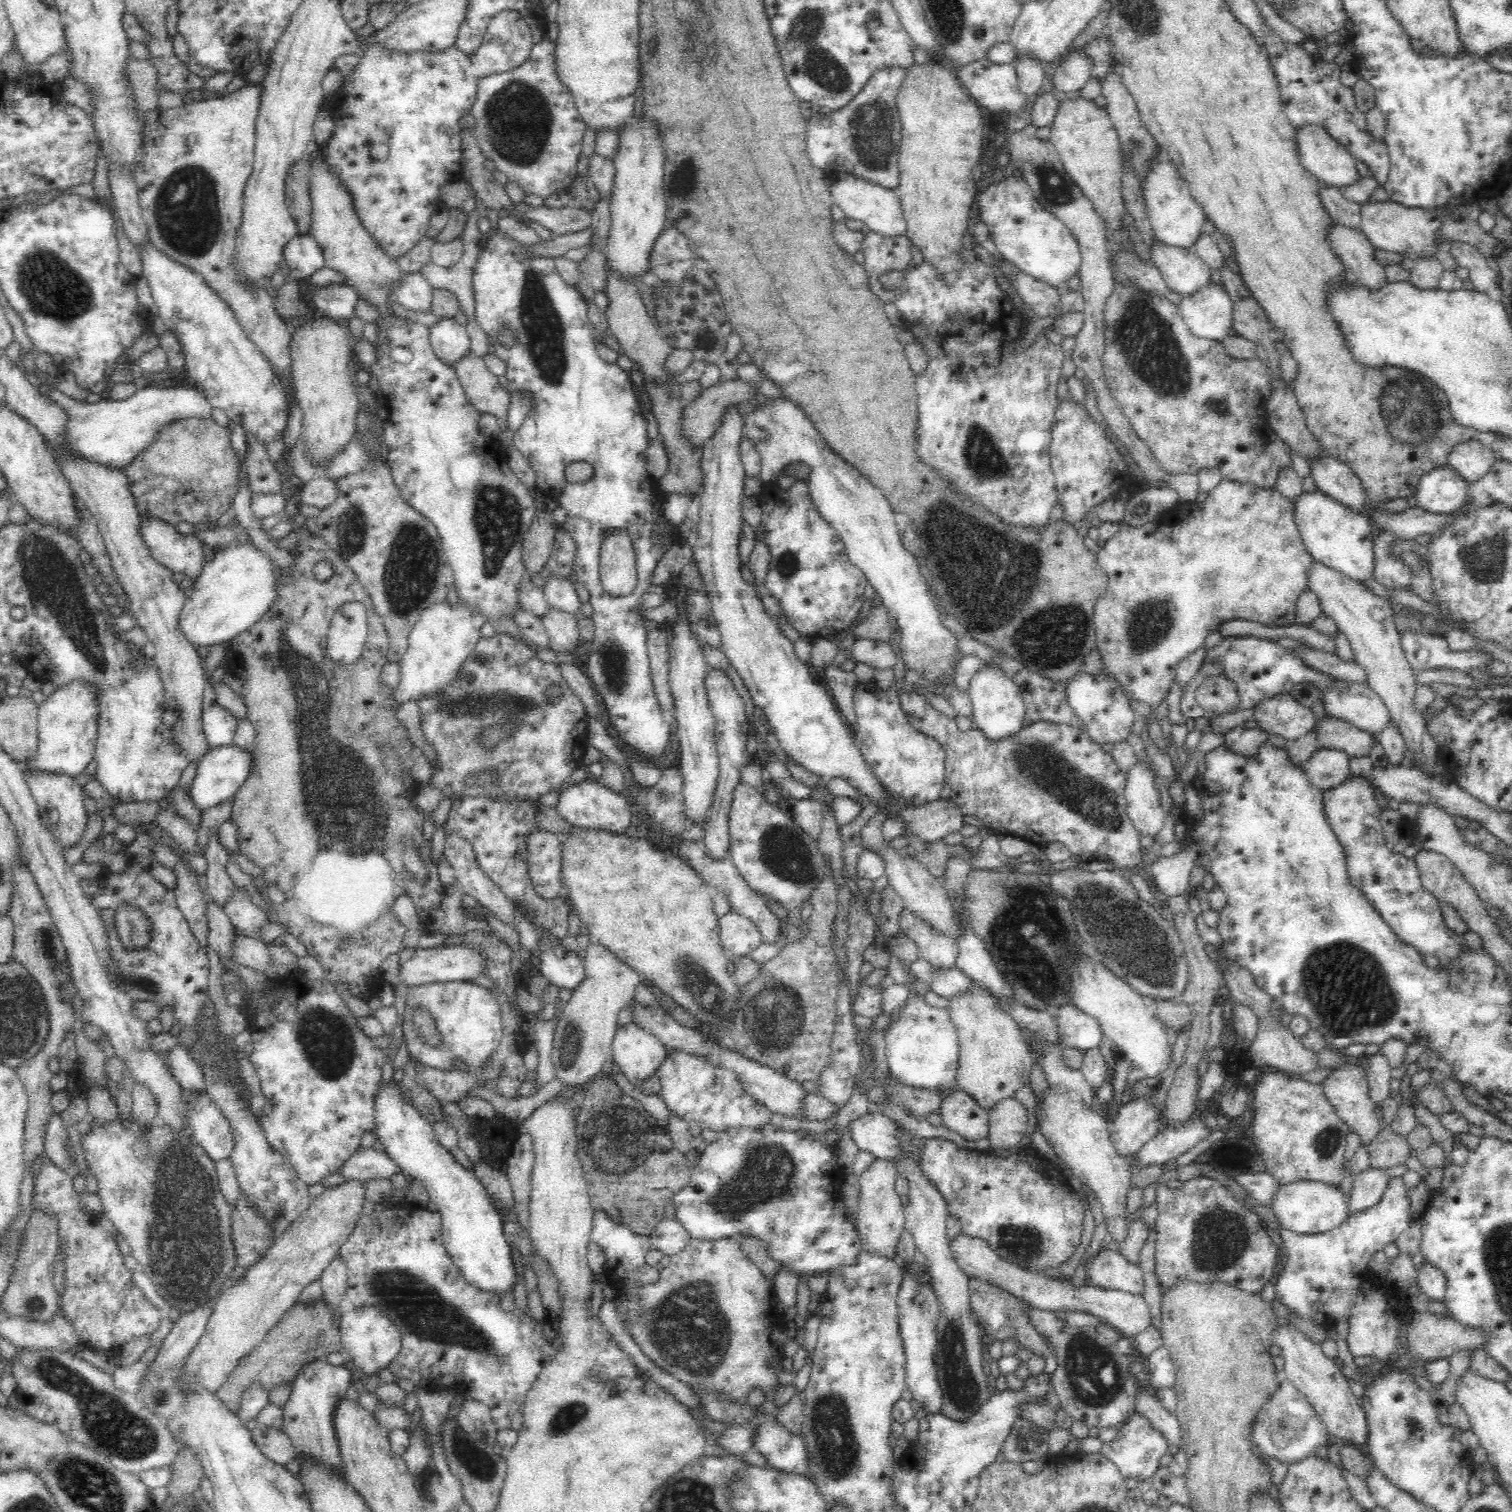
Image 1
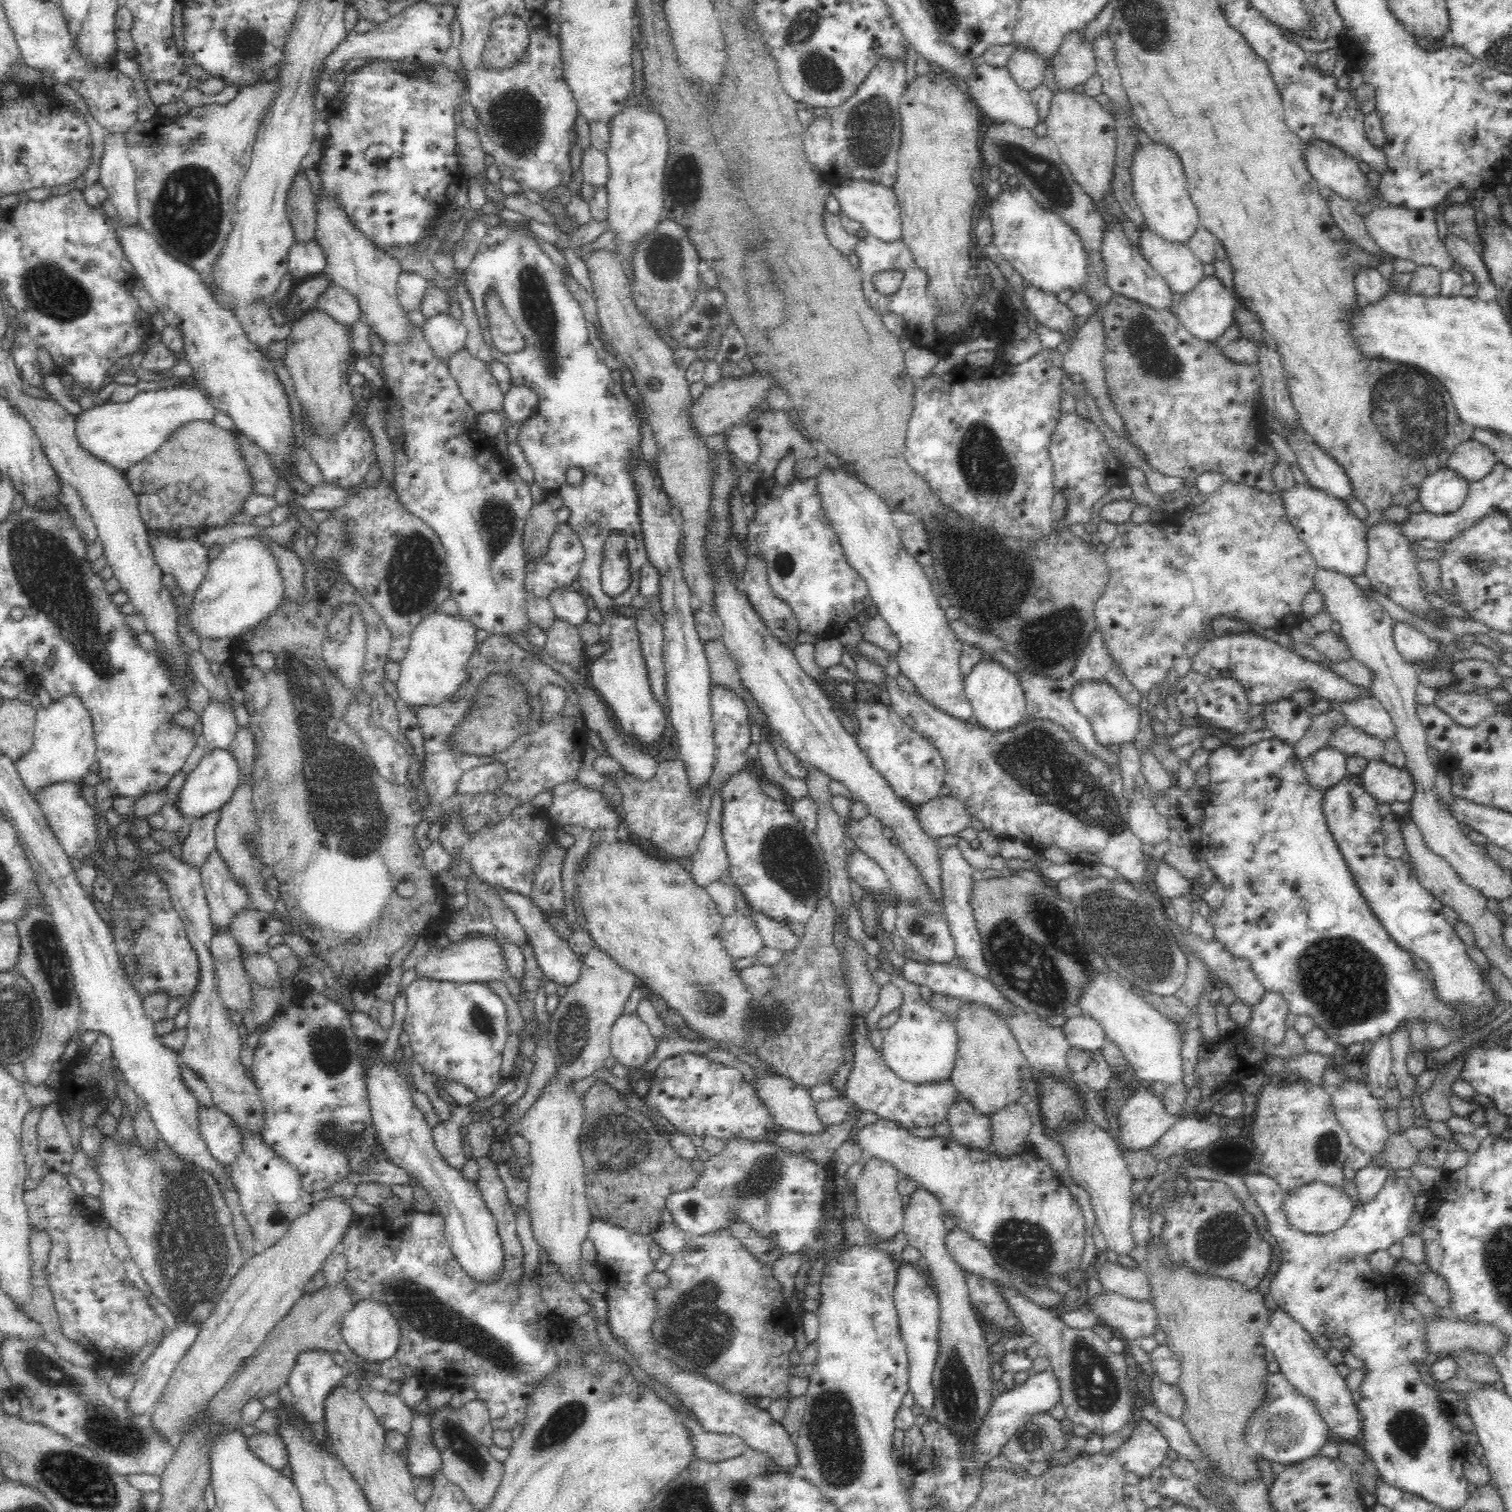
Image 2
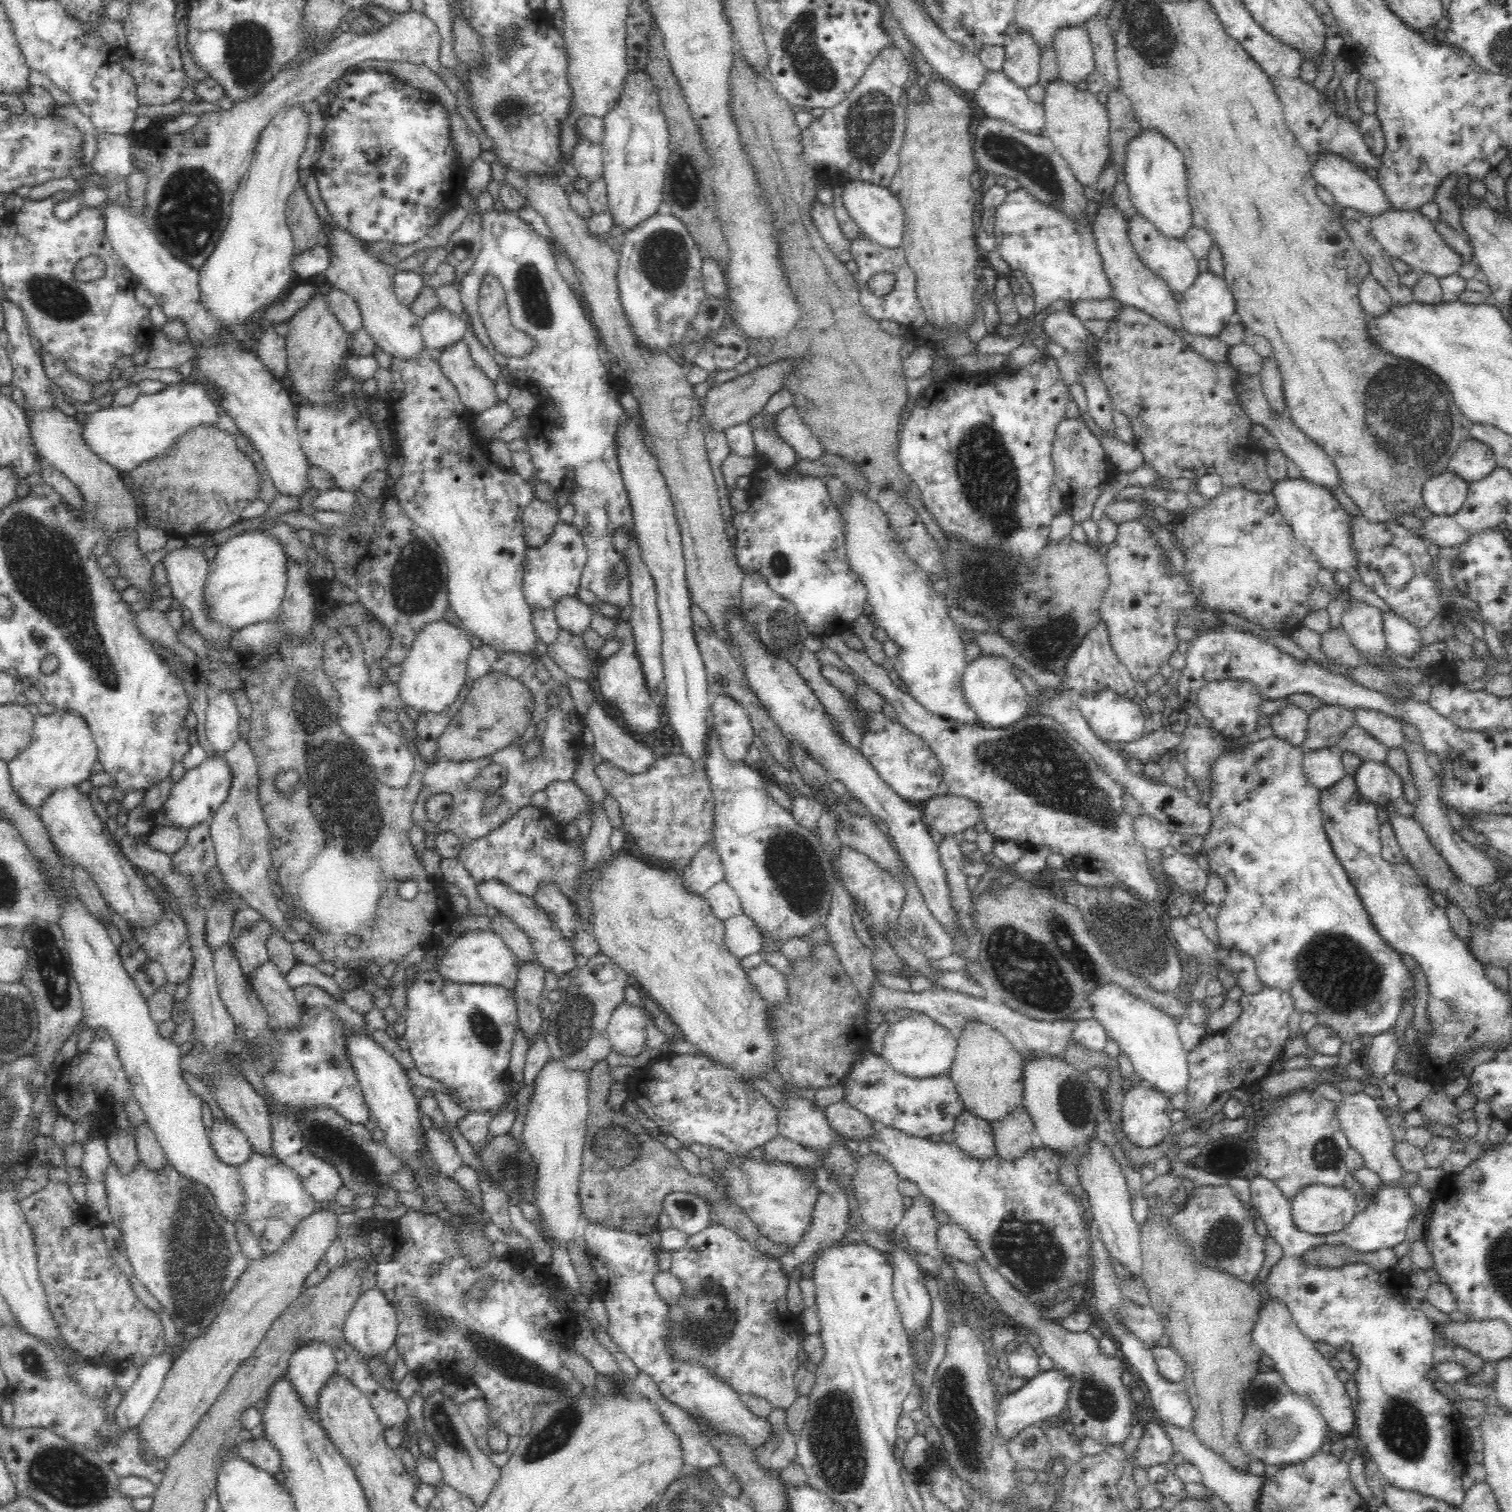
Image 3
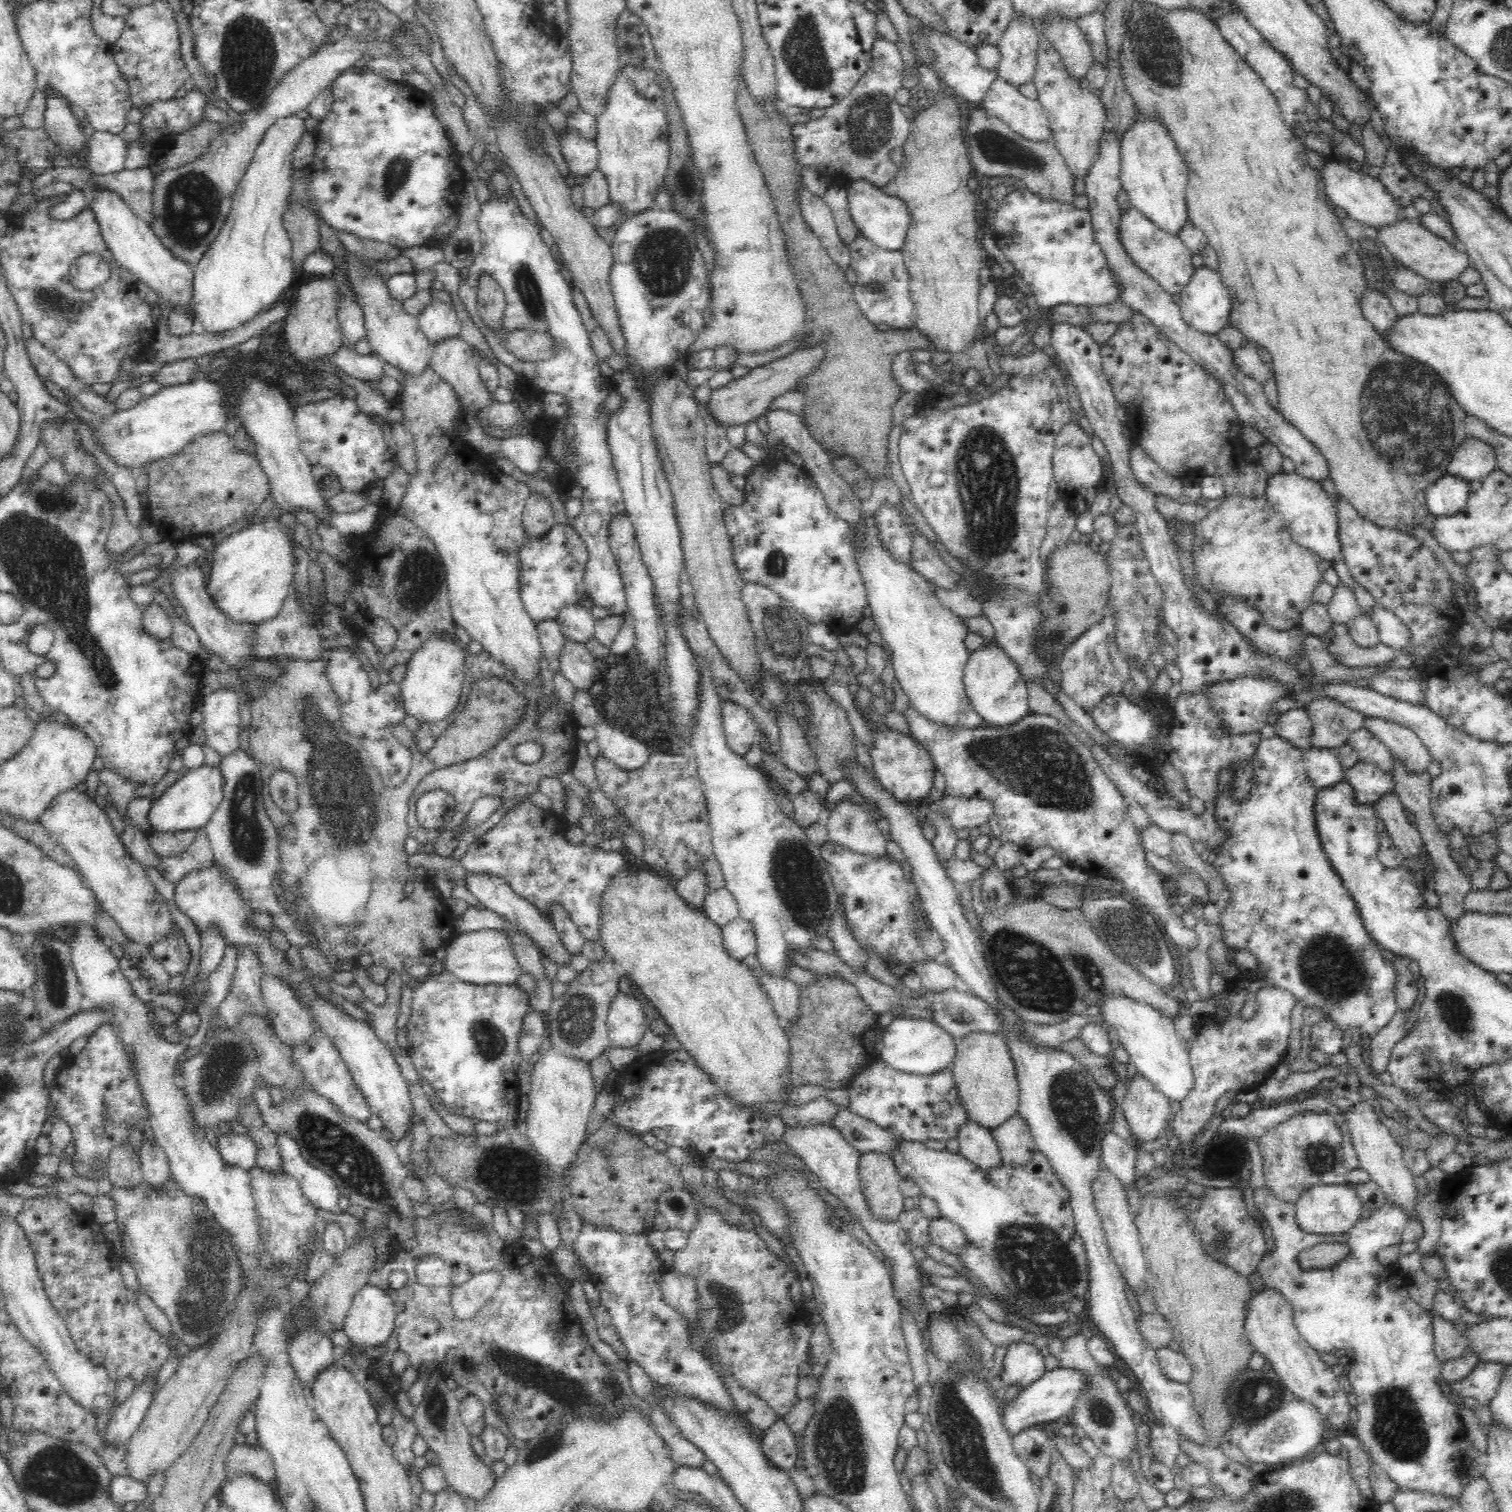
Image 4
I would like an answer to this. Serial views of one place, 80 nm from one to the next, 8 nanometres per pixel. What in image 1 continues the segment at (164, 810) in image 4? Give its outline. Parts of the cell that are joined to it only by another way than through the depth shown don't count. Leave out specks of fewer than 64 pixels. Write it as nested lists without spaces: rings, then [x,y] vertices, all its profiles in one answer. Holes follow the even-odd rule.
[[[230,743],[211,748],[197,767],[196,778],[192,782],[189,796],[200,809],[204,810],[217,805],[233,796],[248,780],[254,766],[254,750]]]

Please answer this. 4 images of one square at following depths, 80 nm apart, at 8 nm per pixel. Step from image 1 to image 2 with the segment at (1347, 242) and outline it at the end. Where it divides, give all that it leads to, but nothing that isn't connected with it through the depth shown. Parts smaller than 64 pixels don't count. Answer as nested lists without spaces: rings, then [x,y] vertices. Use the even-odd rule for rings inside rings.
[[[1356,266],[1353,271],[1355,294],[1361,300],[1373,301],[1391,288],[1378,266]]]

